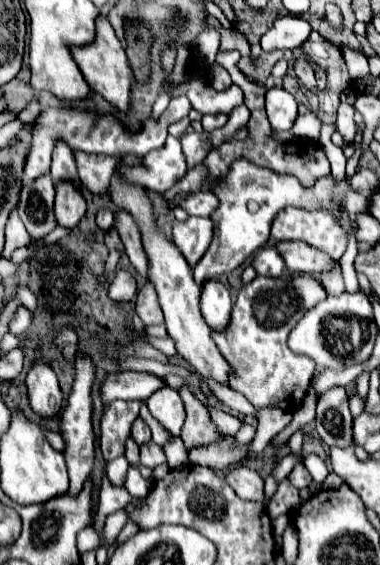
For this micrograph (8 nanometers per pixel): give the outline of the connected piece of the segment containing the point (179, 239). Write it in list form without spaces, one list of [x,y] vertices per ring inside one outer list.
[[[190,216],[186,222],[174,222],[172,240],[182,250],[184,258],[194,266],[206,252],[212,240],[212,222],[208,218]]]

